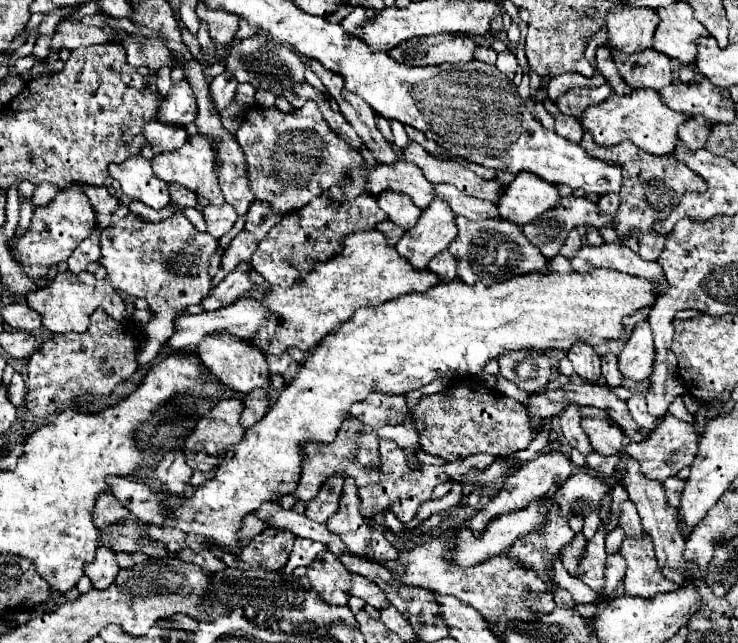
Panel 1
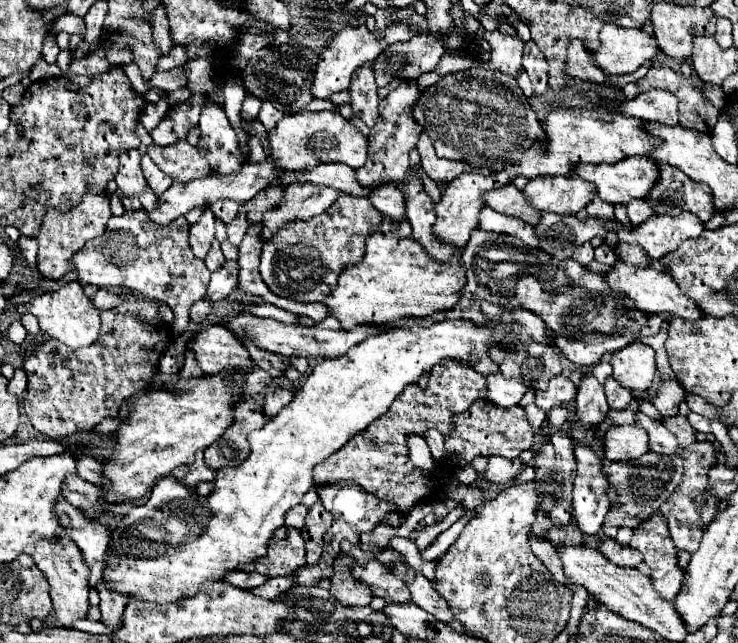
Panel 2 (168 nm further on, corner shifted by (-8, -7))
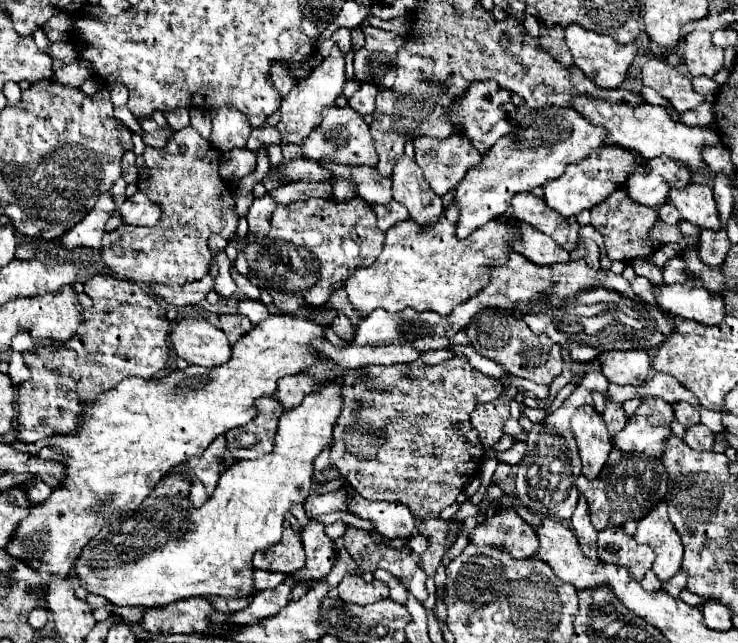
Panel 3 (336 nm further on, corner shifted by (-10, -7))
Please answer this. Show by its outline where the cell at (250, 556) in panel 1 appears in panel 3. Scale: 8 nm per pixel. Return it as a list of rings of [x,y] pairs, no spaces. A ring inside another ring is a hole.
[[[288,515],[284,523],[282,541],[276,547],[270,547],[268,551],[256,553],[252,561],[254,567],[268,569],[268,571],[280,571],[284,575],[290,575],[302,569],[306,563],[306,555],[304,555],[304,547],[300,541],[300,531],[302,527],[298,525],[298,521],[292,515]]]

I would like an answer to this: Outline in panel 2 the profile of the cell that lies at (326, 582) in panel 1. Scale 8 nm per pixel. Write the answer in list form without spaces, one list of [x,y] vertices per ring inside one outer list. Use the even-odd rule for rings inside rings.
[[[334,567],[334,577],[330,579],[332,587],[330,593],[342,603],[342,605],[370,605],[370,587],[358,579],[354,579],[352,571],[348,573],[344,567]]]

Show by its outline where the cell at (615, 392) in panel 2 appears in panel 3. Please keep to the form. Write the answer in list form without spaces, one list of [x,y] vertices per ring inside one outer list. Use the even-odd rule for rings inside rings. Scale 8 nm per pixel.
[[[606,399],[604,421],[606,421],[608,429],[610,429],[610,437],[614,437],[616,431],[620,431],[620,427],[624,427],[624,423],[626,423],[626,415],[624,415],[622,403],[618,403],[614,399]]]

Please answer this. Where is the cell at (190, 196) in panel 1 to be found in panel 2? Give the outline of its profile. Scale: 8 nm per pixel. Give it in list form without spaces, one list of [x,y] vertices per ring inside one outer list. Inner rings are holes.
[[[210,209],[204,211],[202,219],[190,227],[190,247],[198,259],[204,259],[212,241],[216,237],[214,231],[214,213]]]

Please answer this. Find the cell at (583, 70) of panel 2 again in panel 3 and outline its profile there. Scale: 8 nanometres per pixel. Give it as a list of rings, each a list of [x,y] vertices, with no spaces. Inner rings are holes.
[[[544,25],[540,27],[540,45],[544,47],[544,51],[548,51],[558,63],[566,65],[566,67],[574,67],[574,61],[572,61],[572,53],[566,45],[566,39],[564,39],[564,29],[558,25],[558,27],[552,27],[552,29],[546,29]]]

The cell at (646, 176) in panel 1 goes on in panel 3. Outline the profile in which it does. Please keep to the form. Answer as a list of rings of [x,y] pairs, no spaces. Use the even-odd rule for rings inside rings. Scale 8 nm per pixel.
[[[688,183],[682,189],[670,189],[670,203],[686,221],[702,229],[720,229],[712,187]]]

